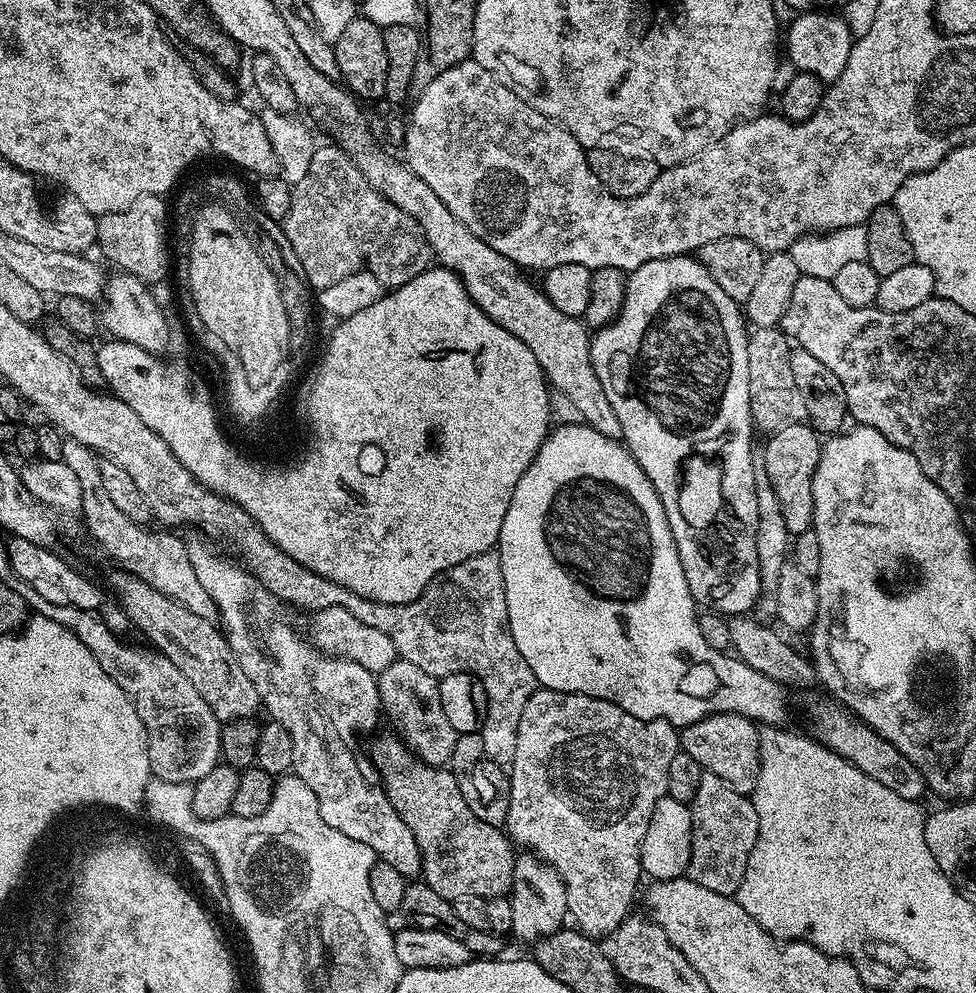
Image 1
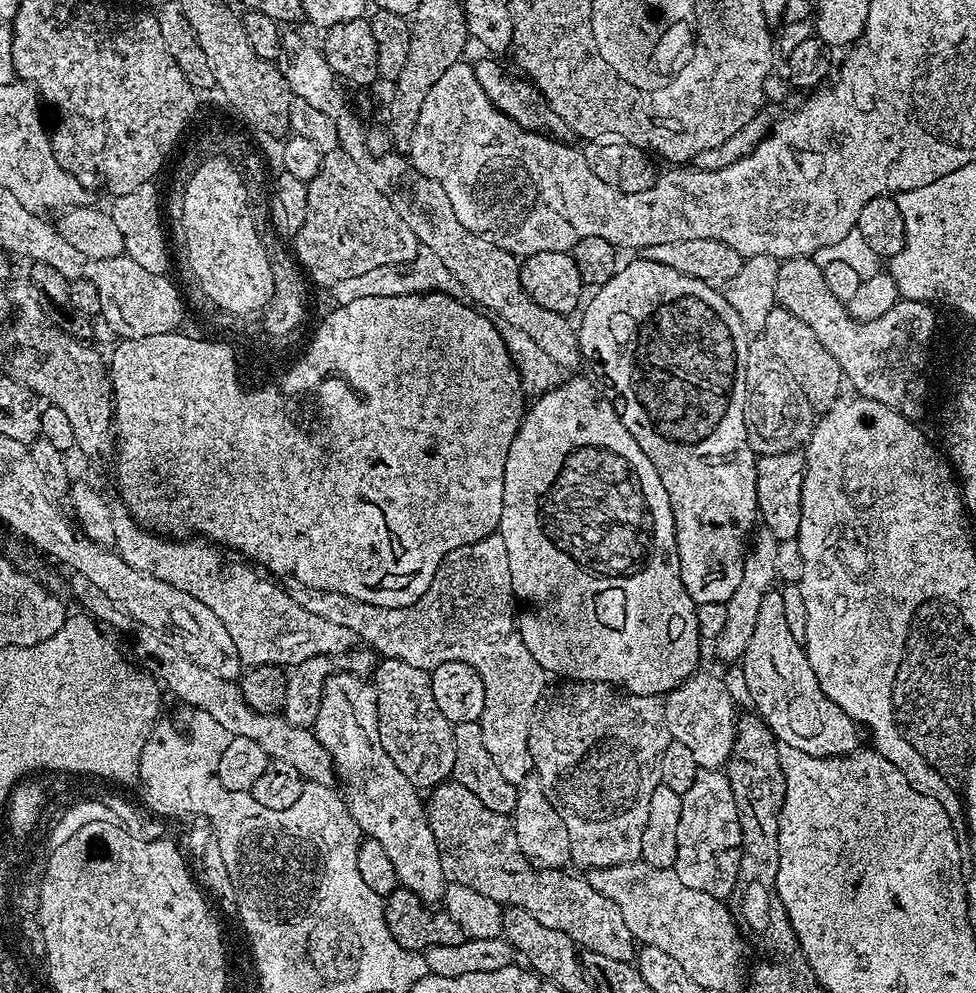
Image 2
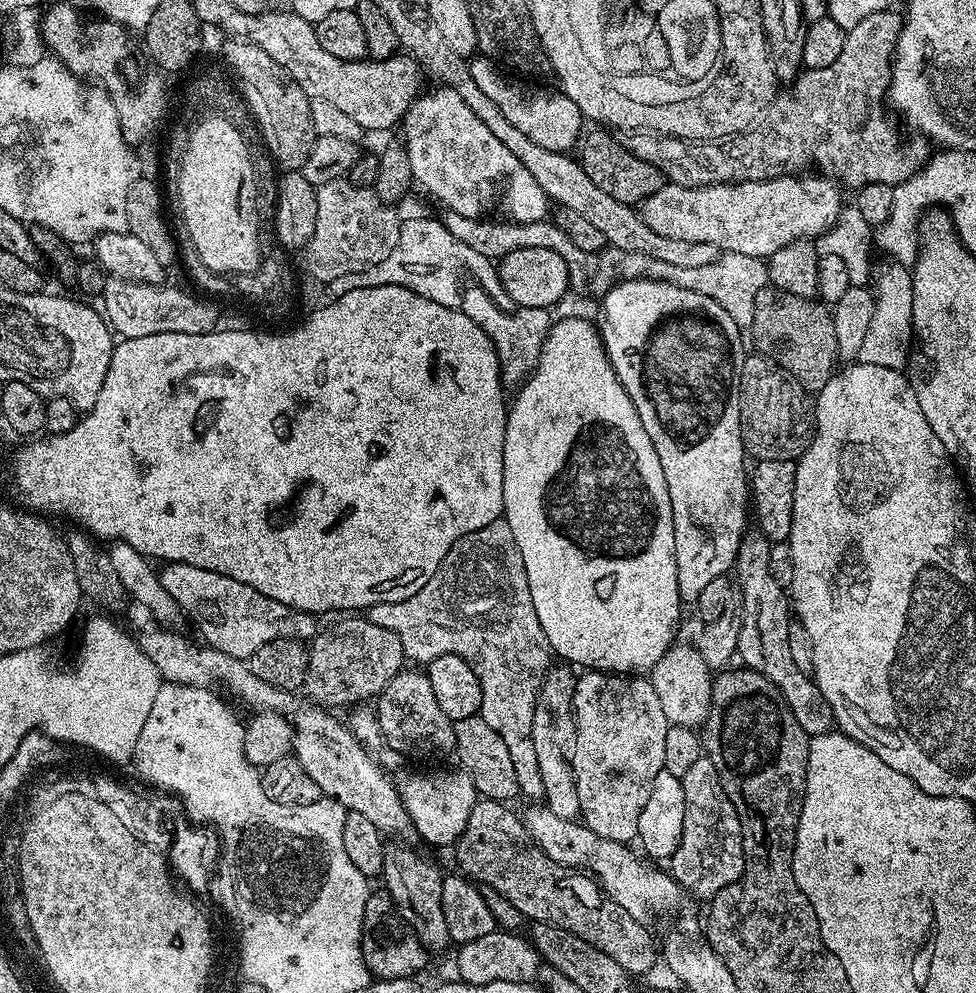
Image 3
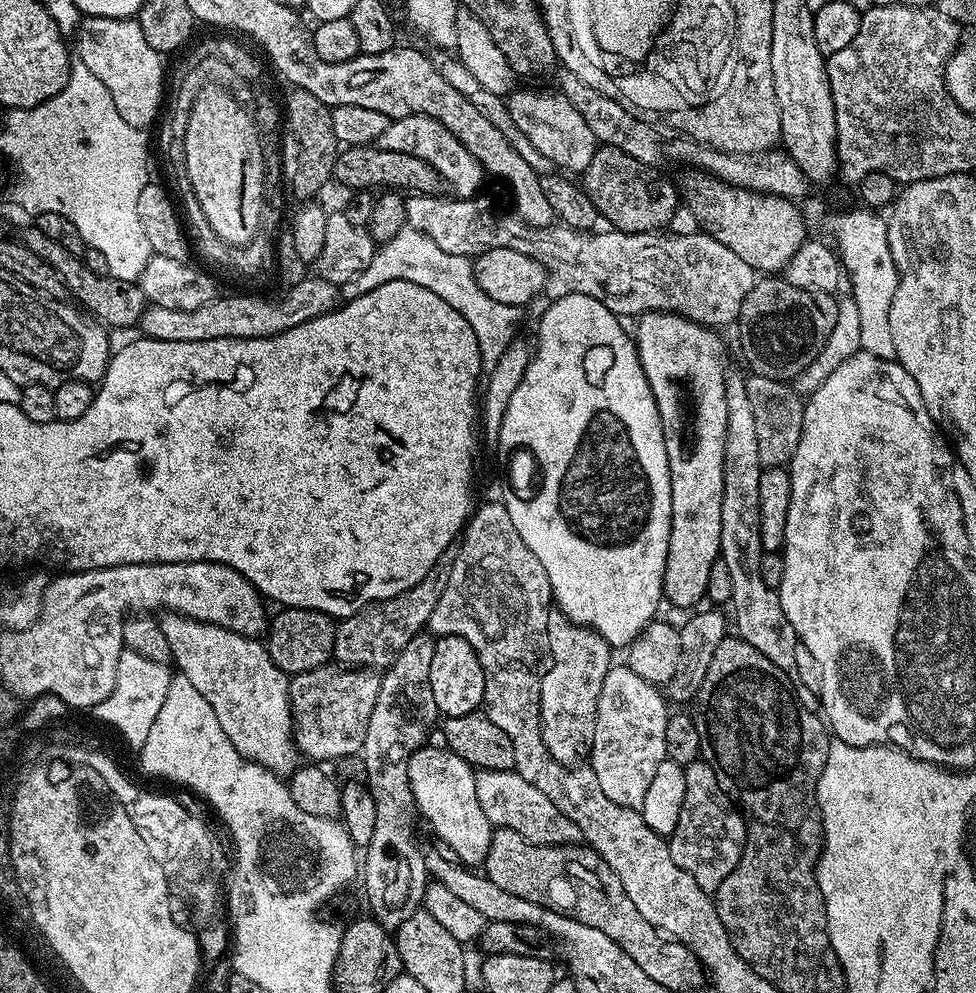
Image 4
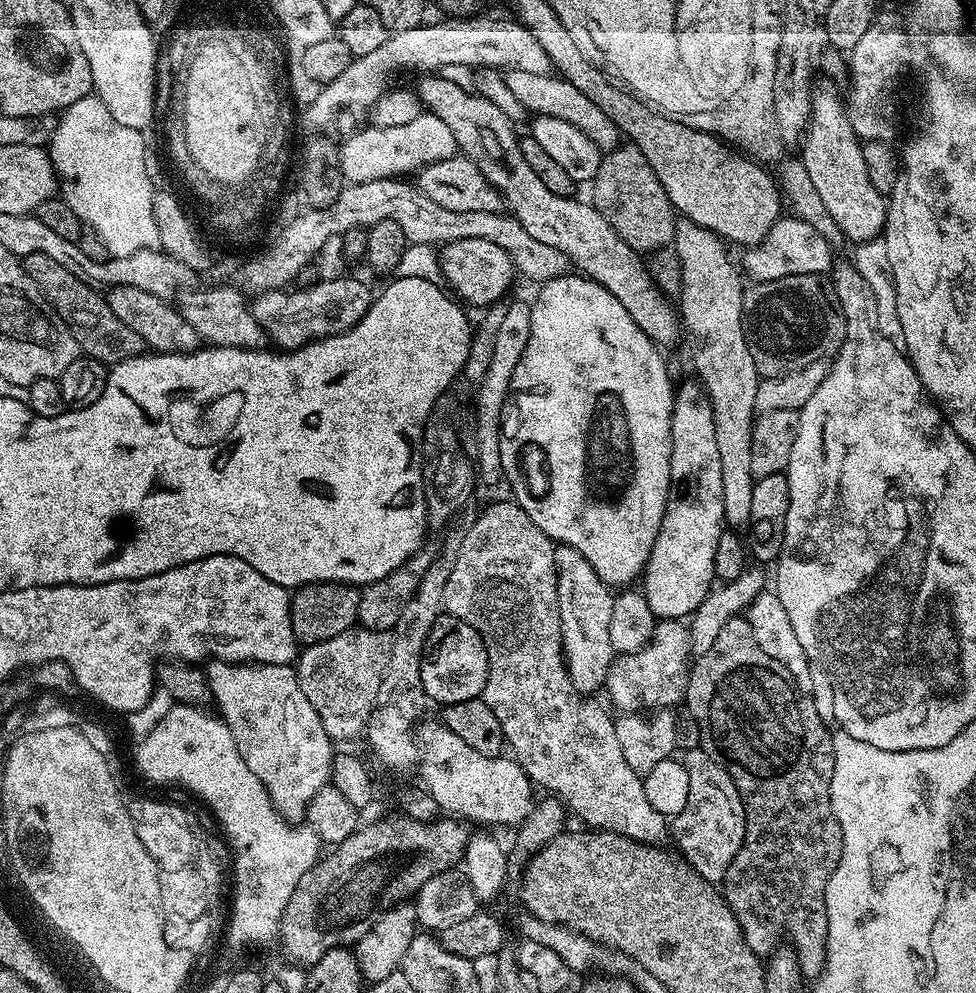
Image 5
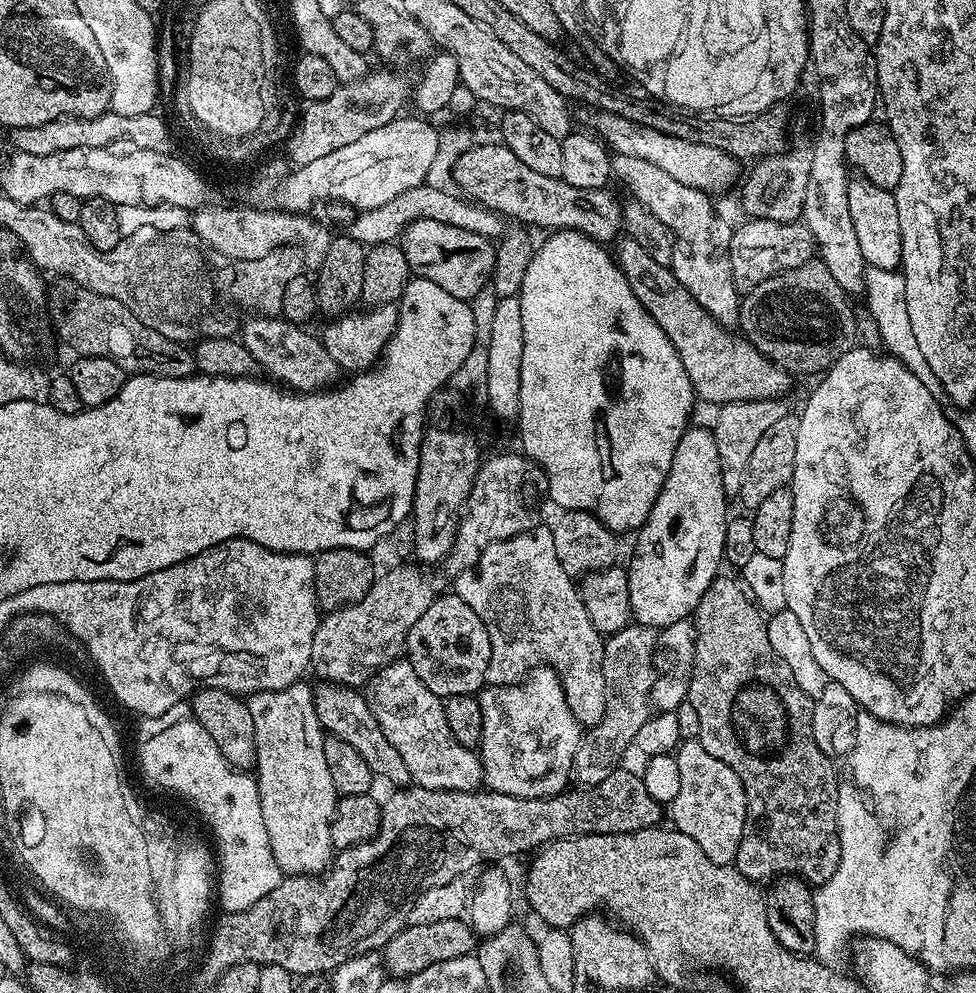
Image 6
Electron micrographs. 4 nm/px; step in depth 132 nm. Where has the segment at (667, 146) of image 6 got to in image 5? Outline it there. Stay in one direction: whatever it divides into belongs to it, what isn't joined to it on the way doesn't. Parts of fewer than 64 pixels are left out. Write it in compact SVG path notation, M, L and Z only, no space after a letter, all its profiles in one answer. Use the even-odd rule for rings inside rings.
M509 68L503 73L503 77L510 94L514 94L517 102L523 105L529 113L563 118L566 122L571 122L573 126L578 126L578 130L582 130L582 134L586 134L586 138L590 138L590 142L594 142L594 146L600 148L601 153L613 152L614 149L620 147L622 134L618 126L614 126L614 122L610 122L610 118L602 114L599 106L594 106L594 102L590 102L590 98L586 98L582 90L570 86L570 82L563 76L526 74L526 70Z

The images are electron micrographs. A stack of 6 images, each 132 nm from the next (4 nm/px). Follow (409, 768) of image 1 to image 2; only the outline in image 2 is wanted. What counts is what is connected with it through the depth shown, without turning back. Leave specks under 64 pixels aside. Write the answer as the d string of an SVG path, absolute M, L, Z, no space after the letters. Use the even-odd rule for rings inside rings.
M445 782L431 789L426 800L428 825L434 834L434 842L438 846L438 858L442 862L442 874L448 884L470 886L470 890L478 890L485 898L494 898L502 906L516 905L553 930L560 930L577 944L583 951L594 954L606 954L606 958L618 958L631 961L637 955L638 948L634 943L630 930L626 930L626 922L622 922L618 906L610 902L594 886L590 886L583 875L571 876L568 870L537 870L529 864L528 859L516 846L516 829L513 821L500 816L494 810L486 810L482 802L478 802L475 794L470 794L466 786L455 782Z

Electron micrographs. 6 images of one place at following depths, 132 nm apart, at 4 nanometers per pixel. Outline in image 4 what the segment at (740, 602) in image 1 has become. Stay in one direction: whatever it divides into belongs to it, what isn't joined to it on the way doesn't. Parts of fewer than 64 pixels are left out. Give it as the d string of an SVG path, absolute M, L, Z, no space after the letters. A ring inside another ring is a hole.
M645 312L635 321L634 339L636 349L642 362L642 370L646 374L646 382L650 382L650 390L654 394L654 402L658 406L658 414L662 422L662 434L666 442L666 458L670 466L670 502L672 503L672 525L670 526L670 550L666 558L666 574L664 575L664 600L672 603L676 608L695 609L701 599L708 594L708 579L710 578L710 566L720 559L720 539L722 538L722 466L724 465L724 451L726 450L726 382L729 373L724 372L724 340L721 333L706 324L699 324L688 320L685 316L679 316L676 312Z

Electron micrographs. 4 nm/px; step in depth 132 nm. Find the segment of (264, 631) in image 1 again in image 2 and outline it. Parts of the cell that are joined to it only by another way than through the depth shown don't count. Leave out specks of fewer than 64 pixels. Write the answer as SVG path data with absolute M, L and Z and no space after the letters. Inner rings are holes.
M341 670L337 676L336 673L329 675L324 681L324 692L320 695L314 733L318 743L331 756L339 783L344 783L342 799L347 805L349 815L367 839L382 846L386 858L390 858L390 866L394 868L399 887L411 890L427 906L439 905L444 898L446 881L442 874L442 862L438 858L438 846L428 825L426 804L418 789L406 778L406 774L402 774L402 770L398 770L398 766L390 762L390 754L382 750L378 734L376 687L372 685L371 679L347 670Z

